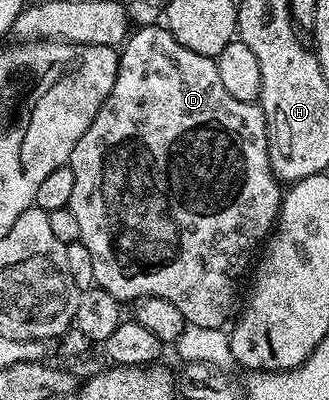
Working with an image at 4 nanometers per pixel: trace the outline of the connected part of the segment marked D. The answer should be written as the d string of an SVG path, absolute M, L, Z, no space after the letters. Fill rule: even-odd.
M155 23L153 25L143 25L135 28L133 32L127 36L124 44L121 46L118 54L118 74L116 75L116 83L112 83L112 91L108 95L108 99L104 99L100 111L96 111L96 119L92 119L88 131L84 131L84 135L80 135L80 143L76 143L76 147L72 151L68 163L72 167L73 176L72 199L70 200L68 208L72 211L72 215L76 215L76 224L80 227L78 240L82 241L84 247L88 247L88 252L92 254L92 268L96 270L96 279L94 280L95 286L99 289L103 289L109 295L114 296L116 300L121 303L141 301L144 297L168 299L168 303L172 303L172 307L176 307L176 311L180 311L180 315L184 315L187 325L195 325L196 327L204 327L205 329L223 328L223 326L227 324L225 321L228 320L227 322L229 322L232 314L235 312L234 296L238 293L238 280L245 275L246 268L248 268L248 273L252 262L255 260L256 254L259 252L260 246L267 240L267 238L269 238L278 220L278 209L282 206L282 198L284 196L283 186L280 184L278 178L274 176L274 172L270 166L270 144L268 143L268 135L266 134L266 120L264 119L262 106L252 101L241 101L240 99L236 99L225 89L223 81L220 80L218 62L215 58L196 55L196 51L188 51L188 47L184 47L184 43L176 43L174 36L161 24Z

